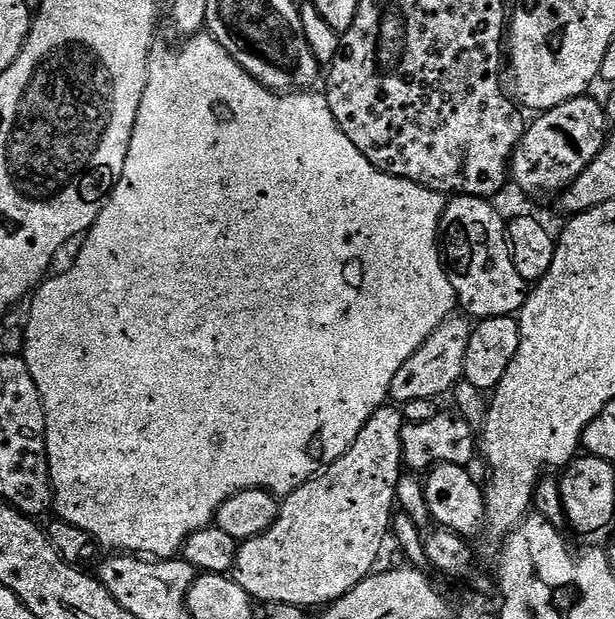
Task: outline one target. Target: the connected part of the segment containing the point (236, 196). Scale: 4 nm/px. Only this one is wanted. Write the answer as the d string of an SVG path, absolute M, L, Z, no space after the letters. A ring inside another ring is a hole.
M205 31L188 38L178 49L168 49L161 43L154 44L153 51L149 55L147 87L139 103L139 115L135 119L135 127L131 135L127 159L123 163L121 177L113 184L113 190L109 192L109 197L99 211L95 223L89 228L89 232L84 234L80 242L82 243L81 250L78 251L73 266L63 270L58 277L50 276L42 280L28 302L28 305L30 304L29 318L25 321L23 356L31 371L31 379L35 379L35 387L39 391L45 408L45 442L47 443L49 470L53 480L56 516L75 527L83 527L83 531L87 531L87 535L95 538L102 550L120 551L125 555L148 555L153 559L173 559L180 554L189 536L195 531L210 528L214 524L219 507L224 501L231 499L231 495L248 489L265 489L268 493L284 499L296 491L300 485L334 465L349 450L351 443L355 443L355 435L363 431L367 419L371 419L371 415L375 415L375 411L386 404L391 379L395 379L395 371L399 371L399 367L403 367L403 363L407 363L407 359L411 359L411 355L415 355L415 351L423 347L425 340L448 317L454 316L458 308L457 296L451 287L451 279L447 279L439 244L441 216L446 204L446 194L436 193L402 177L387 175L374 167L359 151L359 147L355 147L355 143L351 143L351 139L343 135L339 123L335 123L335 115L331 115L331 107L327 103L324 92L278 93L265 85L260 85L252 75L243 71L243 67L239 67L239 63L235 63L235 59L216 39Z

